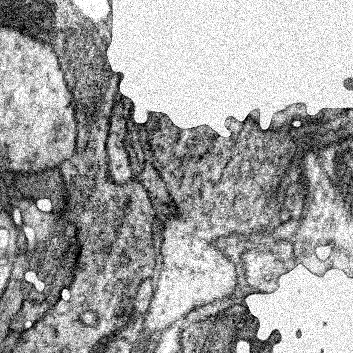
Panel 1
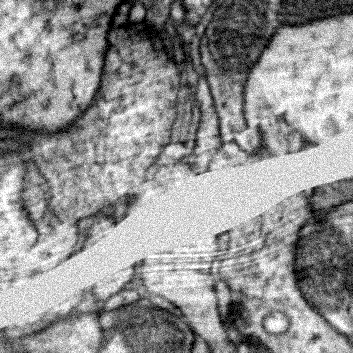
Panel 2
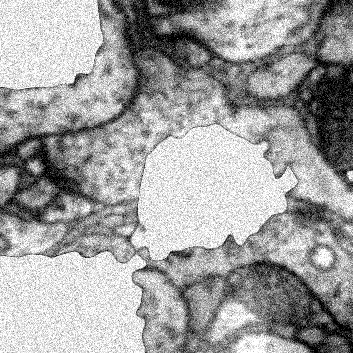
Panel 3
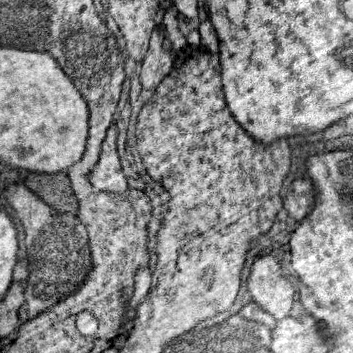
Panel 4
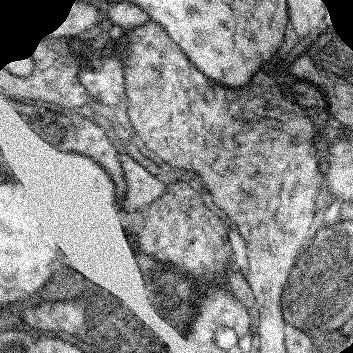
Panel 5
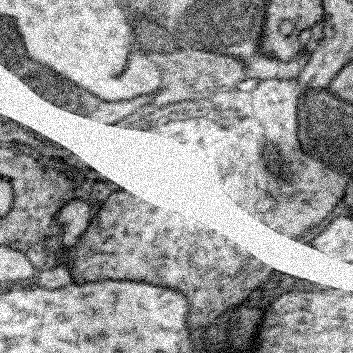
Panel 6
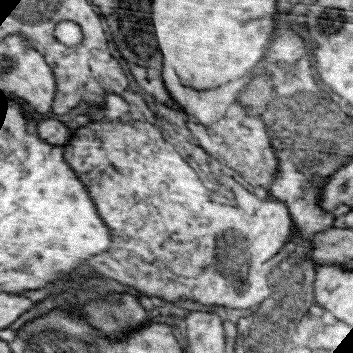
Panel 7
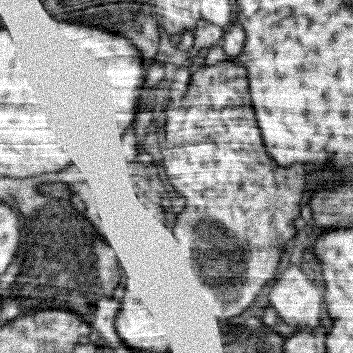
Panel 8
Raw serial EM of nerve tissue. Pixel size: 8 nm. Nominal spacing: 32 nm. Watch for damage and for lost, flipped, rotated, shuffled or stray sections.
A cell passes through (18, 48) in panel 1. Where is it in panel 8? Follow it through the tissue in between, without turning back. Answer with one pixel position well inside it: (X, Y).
(4, 137)

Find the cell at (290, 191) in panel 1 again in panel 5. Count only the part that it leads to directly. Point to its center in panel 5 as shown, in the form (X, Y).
(308, 96)

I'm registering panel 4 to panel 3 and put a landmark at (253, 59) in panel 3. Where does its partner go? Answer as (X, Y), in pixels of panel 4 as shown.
(291, 259)

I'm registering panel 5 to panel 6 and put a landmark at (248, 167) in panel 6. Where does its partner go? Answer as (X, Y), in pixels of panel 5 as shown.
(230, 173)

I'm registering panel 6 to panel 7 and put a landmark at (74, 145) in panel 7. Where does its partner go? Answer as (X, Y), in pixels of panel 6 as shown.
(77, 270)

